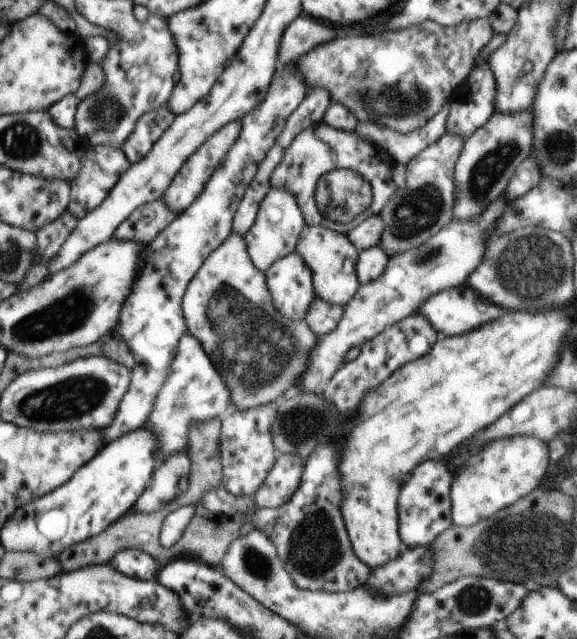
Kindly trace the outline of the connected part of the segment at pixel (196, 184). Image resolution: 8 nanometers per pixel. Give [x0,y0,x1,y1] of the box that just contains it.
[165,121,242,213]

